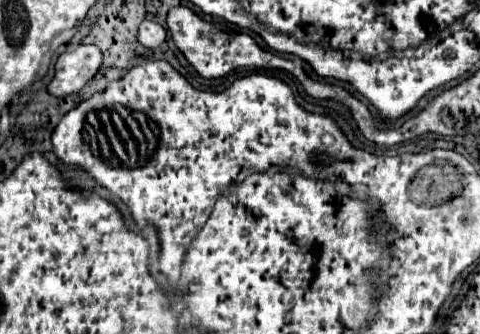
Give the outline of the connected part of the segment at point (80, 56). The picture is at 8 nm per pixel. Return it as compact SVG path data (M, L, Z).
M79 45L75 51L65 51L55 63L55 79L49 83L49 93L67 97L79 93L87 81L95 77L103 63L103 53L97 45Z

